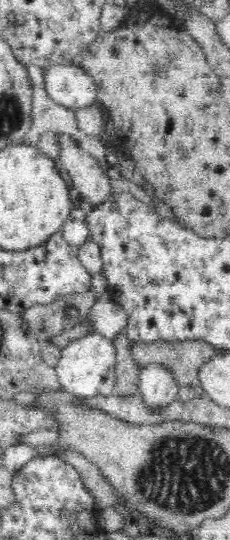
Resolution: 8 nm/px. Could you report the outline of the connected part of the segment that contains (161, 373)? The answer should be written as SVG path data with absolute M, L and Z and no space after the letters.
M145 364L140 368L138 376L138 392L143 395L143 401L151 407L160 407L169 404L176 396L179 390L179 382L175 373L169 370L165 364Z

